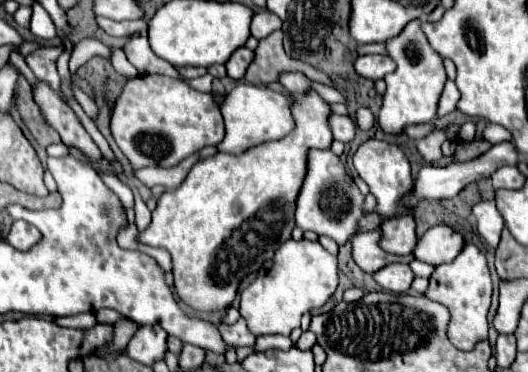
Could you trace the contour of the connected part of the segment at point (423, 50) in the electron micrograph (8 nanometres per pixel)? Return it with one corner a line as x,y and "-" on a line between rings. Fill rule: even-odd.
412,21
408,27
394,39
388,41
388,55
396,61
396,71
384,77
388,89
384,93
384,101
380,113
376,117
378,127
388,135
400,135
408,125
430,123
436,117
438,99
442,95
446,83
446,71
440,55
428,45
422,29
422,21

